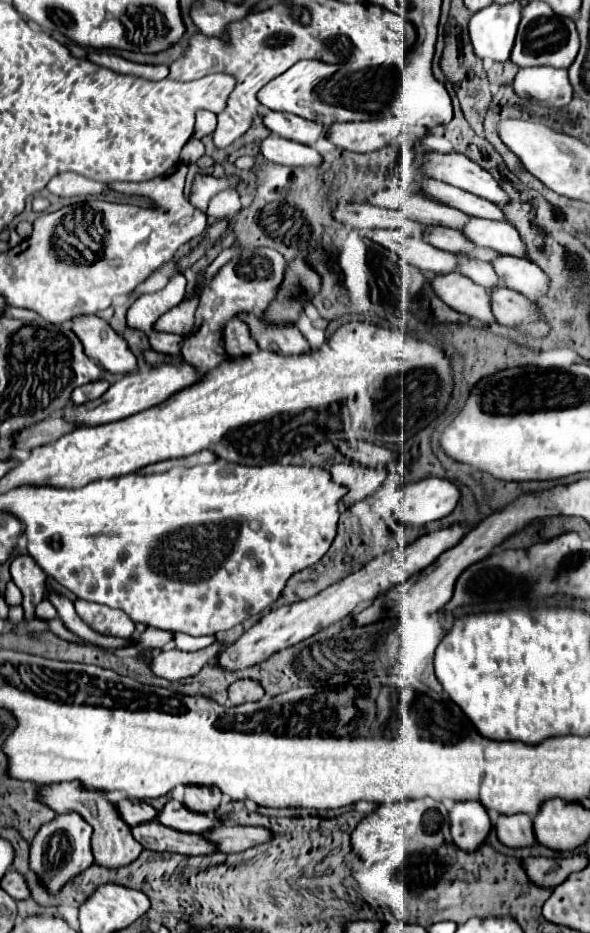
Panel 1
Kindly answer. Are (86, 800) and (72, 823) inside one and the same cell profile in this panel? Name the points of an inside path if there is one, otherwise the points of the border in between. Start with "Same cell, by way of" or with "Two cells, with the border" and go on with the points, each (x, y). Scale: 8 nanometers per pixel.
Two cells, with the border (56, 814), (62, 815), (73, 811), (78, 812), (90, 824), (93, 828), (91, 845), (95, 861)

